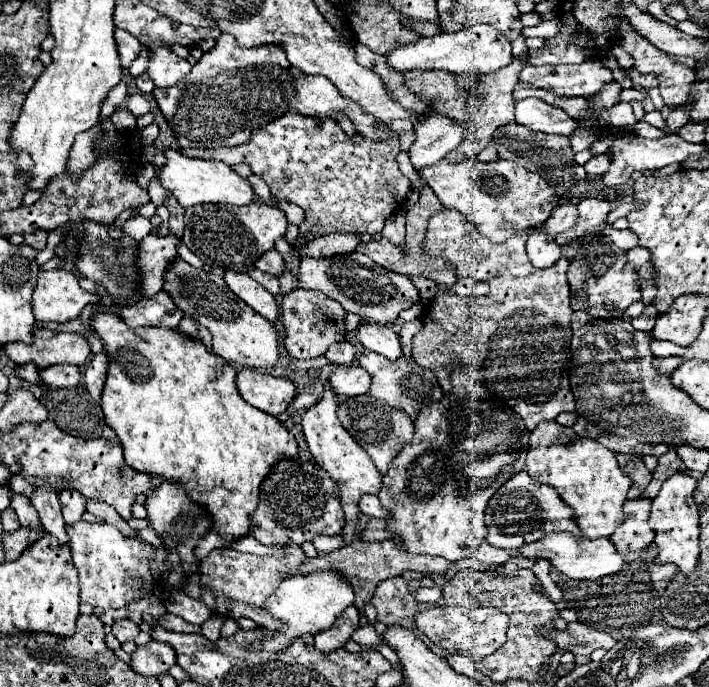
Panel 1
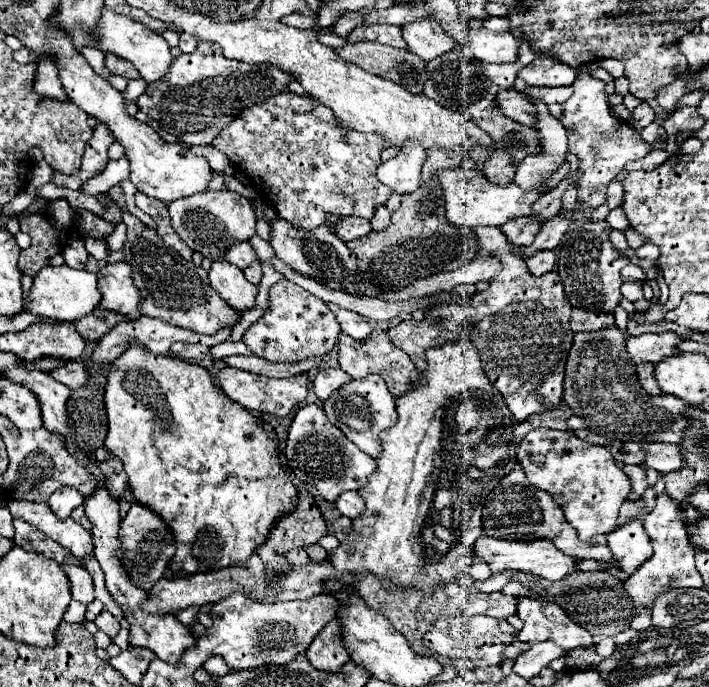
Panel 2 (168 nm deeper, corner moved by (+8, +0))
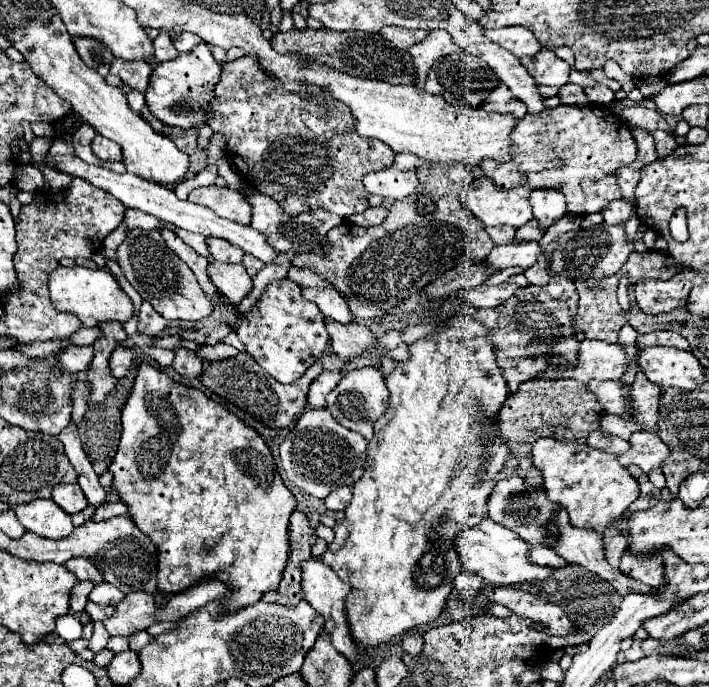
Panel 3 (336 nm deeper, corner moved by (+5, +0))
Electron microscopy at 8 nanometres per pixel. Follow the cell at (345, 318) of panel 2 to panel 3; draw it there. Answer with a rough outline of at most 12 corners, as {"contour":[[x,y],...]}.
{"contour":[[303,289],[325,317],[355,321],[347,301],[333,289]]}

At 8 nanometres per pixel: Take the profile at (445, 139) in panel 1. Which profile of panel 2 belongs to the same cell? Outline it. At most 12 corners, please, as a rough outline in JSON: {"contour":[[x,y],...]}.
{"contour":[[408,141],[376,171],[394,193],[412,193],[420,181],[426,151]]}

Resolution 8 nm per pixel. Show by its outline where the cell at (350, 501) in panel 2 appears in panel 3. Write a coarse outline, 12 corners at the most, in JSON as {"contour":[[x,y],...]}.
{"contour":[[351,487],[331,491],[323,501],[331,511],[345,511]]}

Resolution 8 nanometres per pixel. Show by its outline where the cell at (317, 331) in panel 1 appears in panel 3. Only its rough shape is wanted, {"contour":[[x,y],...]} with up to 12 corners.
{"contour":[[273,281],[239,323],[245,351],[281,383],[329,345],[299,285]]}

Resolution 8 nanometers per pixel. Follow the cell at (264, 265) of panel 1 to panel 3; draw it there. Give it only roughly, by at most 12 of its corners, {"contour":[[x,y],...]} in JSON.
{"contour":[[215,237],[207,239],[213,259],[241,263],[245,251]]}

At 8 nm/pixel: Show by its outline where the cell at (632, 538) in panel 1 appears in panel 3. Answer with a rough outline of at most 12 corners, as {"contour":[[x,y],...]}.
{"contour":[[625,549],[619,569],[651,587],[663,581],[659,553],[637,557]]}

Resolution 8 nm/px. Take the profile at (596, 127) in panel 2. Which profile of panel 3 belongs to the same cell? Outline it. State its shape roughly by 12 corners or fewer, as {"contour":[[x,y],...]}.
{"contour":[[597,105],[525,115],[497,189],[557,187],[567,211],[621,199],[631,129]]}

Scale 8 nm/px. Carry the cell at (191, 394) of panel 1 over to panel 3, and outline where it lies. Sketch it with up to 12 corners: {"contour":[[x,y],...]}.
{"contour":[[145,361],[109,465],[159,591],[275,591],[293,493],[265,439]]}

